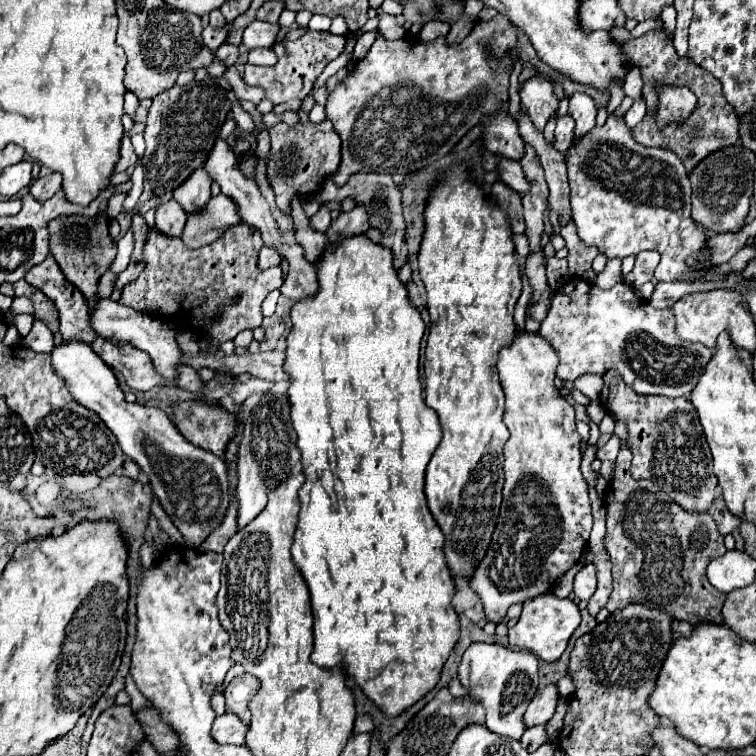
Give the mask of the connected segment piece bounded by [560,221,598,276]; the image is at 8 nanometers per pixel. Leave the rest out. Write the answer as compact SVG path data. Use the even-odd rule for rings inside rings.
M573 221L560 228L560 236L564 238L566 248L568 248L568 258L566 260L568 260L568 266L570 266L570 274L580 276L582 272L590 270L592 260L596 258L598 252L596 252L596 248L586 248L584 244L580 244Z

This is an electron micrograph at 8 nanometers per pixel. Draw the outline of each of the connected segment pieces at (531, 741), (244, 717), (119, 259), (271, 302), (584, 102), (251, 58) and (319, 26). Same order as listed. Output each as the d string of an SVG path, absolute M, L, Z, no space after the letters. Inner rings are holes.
M534 726L534 728L530 728L530 734L524 734L522 740L520 740L520 744L522 744L528 752L534 752L536 748L540 748L542 744L548 744L548 742L552 742L552 740L548 738L544 726Z
M246 674L242 678L236 678L232 680L228 686L226 686L226 710L236 714L244 724L250 724L250 712L248 712L248 700L254 696L258 684L256 684L256 678Z
M130 228L118 242L118 254L116 254L116 260L114 260L112 268L110 268L114 274L120 274L128 266L128 260L130 260L130 254L132 254L132 246L134 246L134 234L132 234L132 228Z
M274 290L274 292L270 292L270 294L266 296L266 300L264 300L264 304L262 304L262 314L264 314L264 316L272 316L272 314L274 314L278 296L280 296L278 290Z
M572 94L570 96L570 108L568 114L576 120L576 128L574 128L574 144L580 142L592 128L594 128L594 120L596 120L596 106L594 100L586 94Z
M254 48L248 54L248 62L256 64L256 66L272 66L278 62L278 58L272 48Z
M314 14L312 16L312 20L310 20L310 24L308 24L308 28L310 30L320 30L320 32L326 32L328 28L330 28L330 18L328 16L320 16L320 14Z

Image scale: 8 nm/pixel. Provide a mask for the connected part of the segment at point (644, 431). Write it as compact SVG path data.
M608 370L604 374L604 388L600 392L600 404L614 418L624 420L628 424L628 446L634 454L630 474L634 478L650 478L660 488L664 488L664 492L668 492L682 508L688 508L688 512L702 512L712 506L718 480L712 472L712 456L710 456L710 448L704 440L704 430L700 428L698 412L688 398L636 394L632 388L628 388L628 384L624 384L622 376L616 370Z

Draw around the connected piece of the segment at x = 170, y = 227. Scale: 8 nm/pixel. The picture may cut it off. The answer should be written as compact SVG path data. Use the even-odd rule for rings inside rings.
M174 198L156 210L156 230L164 236L168 238L180 236L184 224L186 224L186 212L184 208L180 208L180 204L176 204Z

